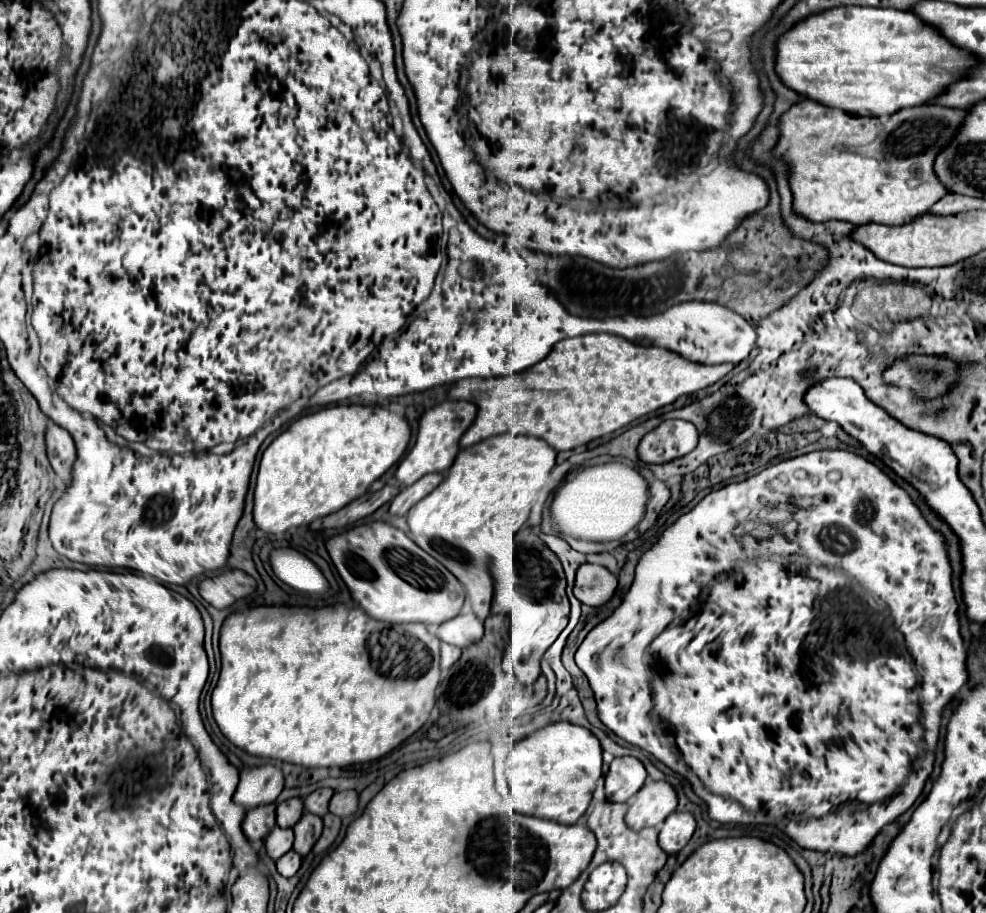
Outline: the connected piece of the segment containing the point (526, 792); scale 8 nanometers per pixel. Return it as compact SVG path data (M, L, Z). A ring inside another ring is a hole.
M570 722L548 724L514 744L506 760L506 776L516 812L558 824L576 824L590 806L596 782L602 776L602 746L582 726Z

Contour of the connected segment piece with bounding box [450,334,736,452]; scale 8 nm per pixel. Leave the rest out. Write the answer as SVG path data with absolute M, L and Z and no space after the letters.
M586 334L578 338L568 338L558 342L552 352L536 366L500 378L468 378L454 384L450 390L450 398L454 400L470 400L478 406L478 416L474 424L466 430L460 440L460 448L468 448L480 440L498 434L528 434L546 440L554 450L572 450L576 446L584 446L600 436L612 434L640 416L646 416L662 406L672 404L680 396L698 392L720 378L724 378L736 364L716 364L706 366L698 362L690 362L676 352L670 352L660 346L638 346L624 338L610 334Z

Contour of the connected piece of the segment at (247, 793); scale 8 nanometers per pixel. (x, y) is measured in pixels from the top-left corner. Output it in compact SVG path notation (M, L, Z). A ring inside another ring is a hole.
M272 764L246 768L240 774L240 784L234 792L234 802L256 808L260 804L272 804L284 788L284 774Z

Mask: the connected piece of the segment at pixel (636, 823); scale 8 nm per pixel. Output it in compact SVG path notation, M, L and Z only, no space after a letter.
M648 780L630 802L626 822L634 830L660 826L678 806L676 788L666 780Z

